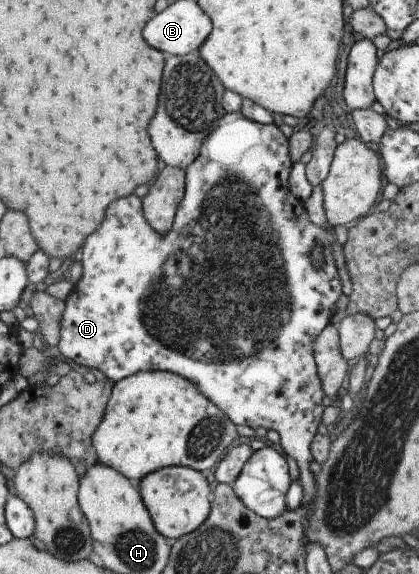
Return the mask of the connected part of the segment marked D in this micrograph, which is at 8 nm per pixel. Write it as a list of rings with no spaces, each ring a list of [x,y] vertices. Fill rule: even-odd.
[[[240,111],[224,112],[217,125],[201,142],[197,157],[184,169],[184,192],[176,207],[169,231],[158,234],[147,223],[137,195],[127,195],[127,197],[119,197],[117,201],[111,201],[111,205],[105,209],[105,217],[101,225],[83,240],[80,260],[82,274],[64,299],[64,308],[60,315],[60,336],[56,346],[61,359],[65,361],[69,359],[88,369],[97,369],[114,382],[143,370],[163,370],[176,373],[184,377],[184,380],[195,382],[199,391],[209,401],[218,405],[224,411],[224,417],[227,416],[229,421],[235,425],[247,425],[253,429],[263,427],[266,430],[276,431],[285,455],[294,459],[298,467],[302,500],[296,511],[302,517],[303,535],[305,535],[308,516],[312,512],[312,505],[318,491],[314,475],[309,470],[309,463],[313,460],[310,445],[321,423],[321,412],[324,408],[321,404],[324,393],[312,353],[315,339],[330,323],[332,307],[341,295],[341,283],[331,254],[331,245],[335,241],[334,226],[320,227],[313,224],[307,218],[302,201],[295,198],[287,188],[287,176],[293,164],[288,147],[288,139],[281,134],[273,122],[260,124],[247,119]],[[315,242],[321,242],[323,248],[324,264],[320,270],[314,270],[310,264],[310,249]]]

